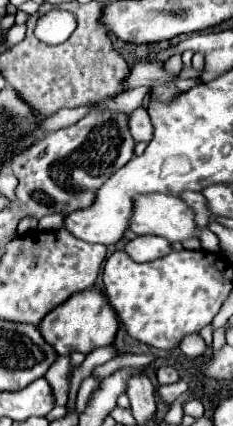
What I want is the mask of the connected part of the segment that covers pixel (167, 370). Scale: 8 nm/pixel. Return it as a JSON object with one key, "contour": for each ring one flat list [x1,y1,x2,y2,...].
{"contour":[[161,367,161,369,157,371,157,379,159,379,161,385,177,383,177,381,179,381,179,373,177,373,177,369,173,369,173,367]]}

